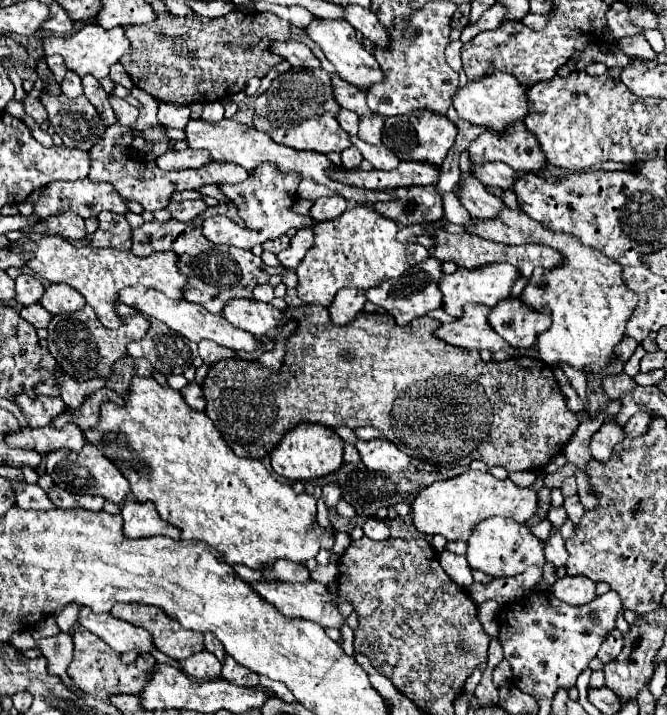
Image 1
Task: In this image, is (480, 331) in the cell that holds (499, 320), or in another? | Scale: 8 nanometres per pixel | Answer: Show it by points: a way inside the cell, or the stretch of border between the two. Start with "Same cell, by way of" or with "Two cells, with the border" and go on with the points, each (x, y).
Two cells, with the border (491, 308), (491, 312), (487, 317), (491, 329), (498, 333), (499, 337), (507, 341), (510, 346), (526, 350)

